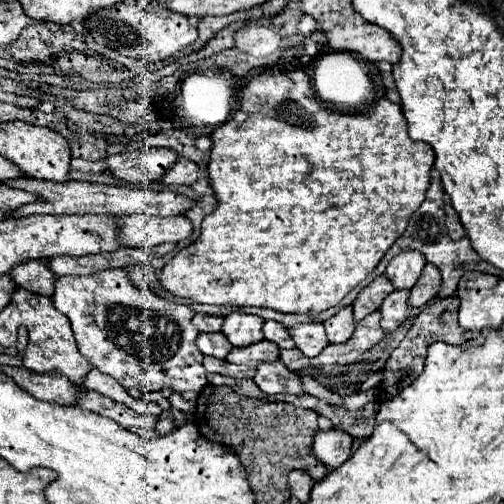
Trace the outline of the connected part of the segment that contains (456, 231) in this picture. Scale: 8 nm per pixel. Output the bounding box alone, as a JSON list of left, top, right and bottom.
[445,198,465,240]

